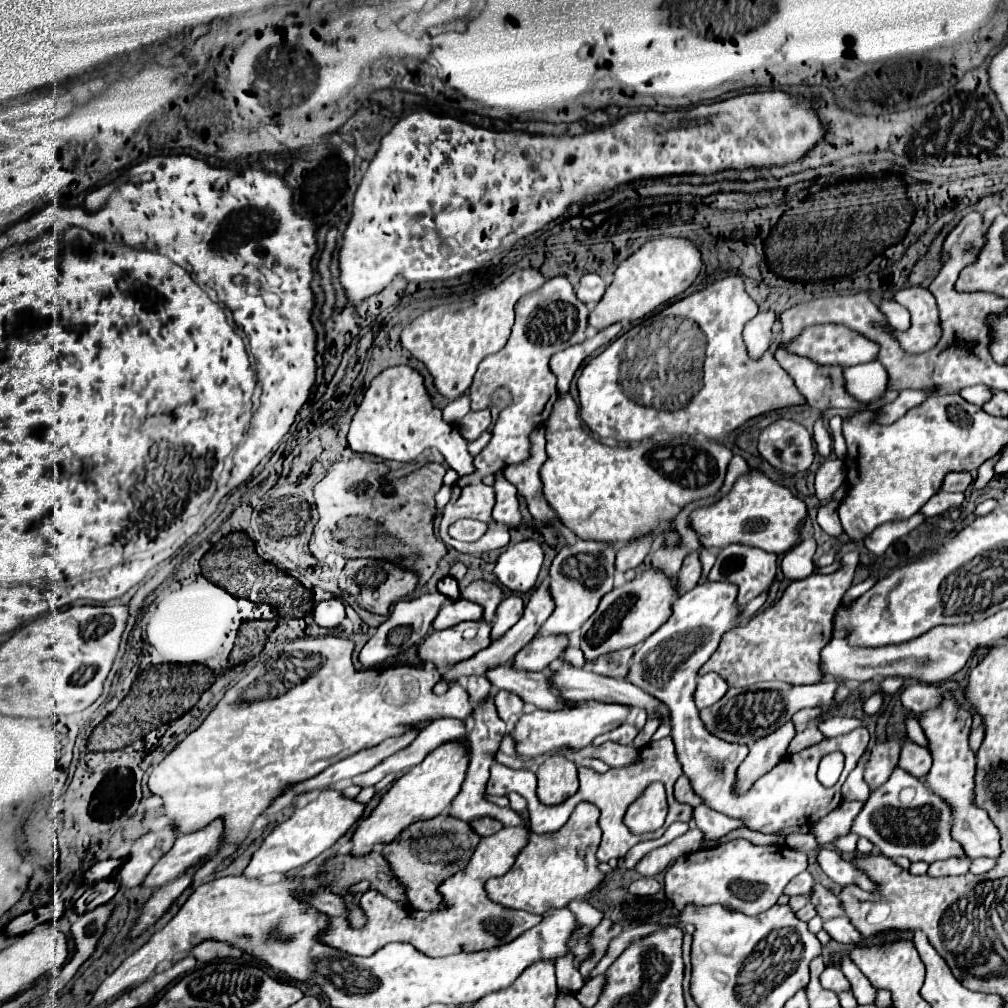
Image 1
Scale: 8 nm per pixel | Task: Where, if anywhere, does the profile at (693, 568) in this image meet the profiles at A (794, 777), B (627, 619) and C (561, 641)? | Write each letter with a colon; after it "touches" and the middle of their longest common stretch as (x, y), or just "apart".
A: touches (689, 590)
B: touches (675, 587)
C: apart

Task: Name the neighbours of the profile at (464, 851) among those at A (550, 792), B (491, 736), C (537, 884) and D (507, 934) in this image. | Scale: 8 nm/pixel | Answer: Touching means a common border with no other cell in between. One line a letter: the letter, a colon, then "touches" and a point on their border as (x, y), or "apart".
A: apart
B: touches (456, 817)
C: apart
D: touches (444, 881)

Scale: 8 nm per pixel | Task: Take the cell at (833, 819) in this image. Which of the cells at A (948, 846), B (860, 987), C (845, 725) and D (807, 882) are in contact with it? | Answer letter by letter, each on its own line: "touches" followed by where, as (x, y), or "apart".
A: touches (857, 816)
B: apart
C: apart
D: apart

